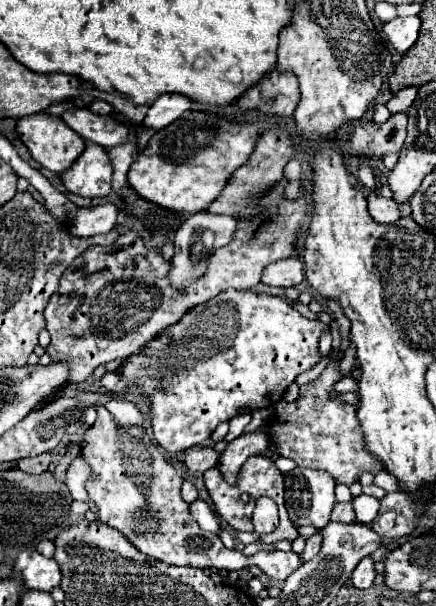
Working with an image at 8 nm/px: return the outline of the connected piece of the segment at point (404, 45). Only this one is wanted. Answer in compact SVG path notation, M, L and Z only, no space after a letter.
M398 17L384 25L384 33L398 53L406 53L414 45L414 41L418 39L418 31L420 17Z

